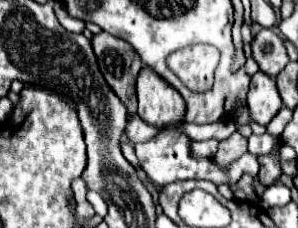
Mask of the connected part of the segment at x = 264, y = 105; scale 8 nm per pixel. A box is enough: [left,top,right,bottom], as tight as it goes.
[248,71,282,125]

